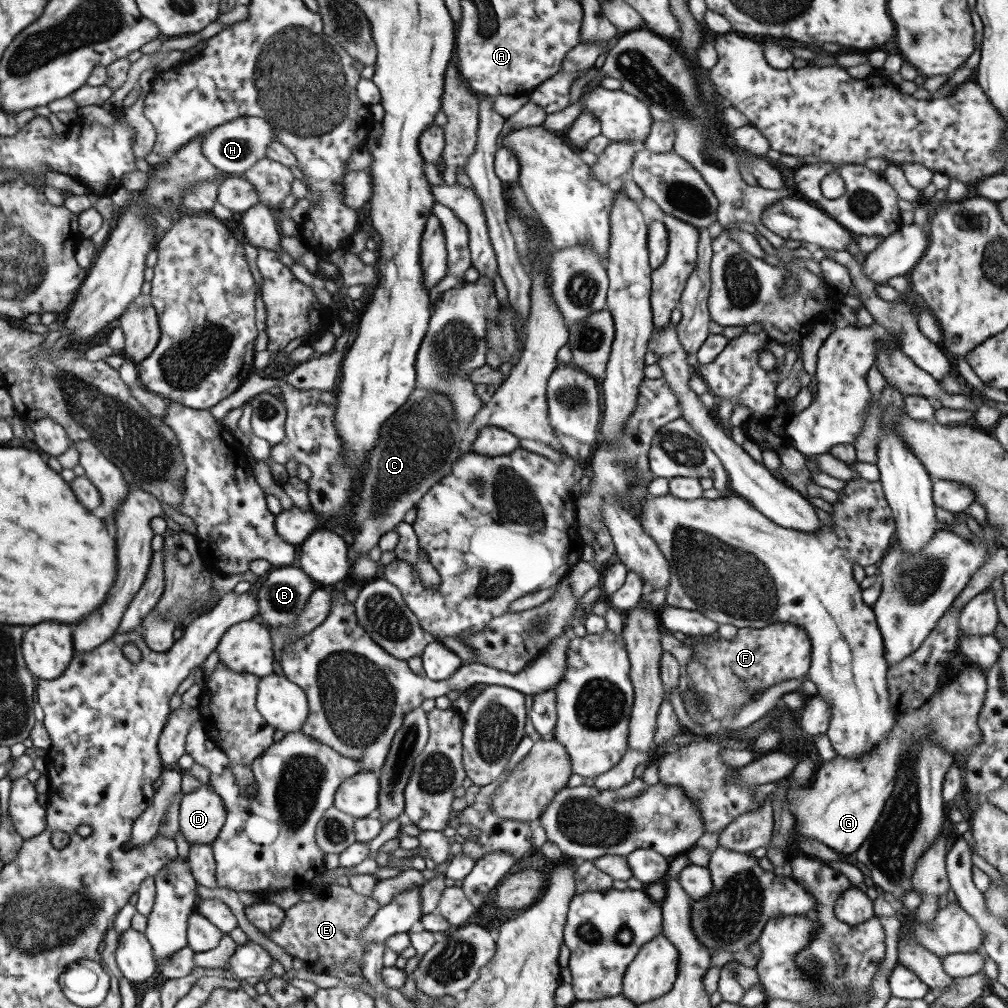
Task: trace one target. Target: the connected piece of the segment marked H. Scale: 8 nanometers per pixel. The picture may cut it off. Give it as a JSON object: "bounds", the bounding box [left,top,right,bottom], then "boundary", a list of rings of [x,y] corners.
{"bounds":[200,117,275,175],"boundary":[[[240,117],[213,128],[200,143],[200,154],[213,168],[225,175],[245,172],[257,160],[265,158],[266,148],[275,142],[273,131],[267,122],[256,117]]]}

